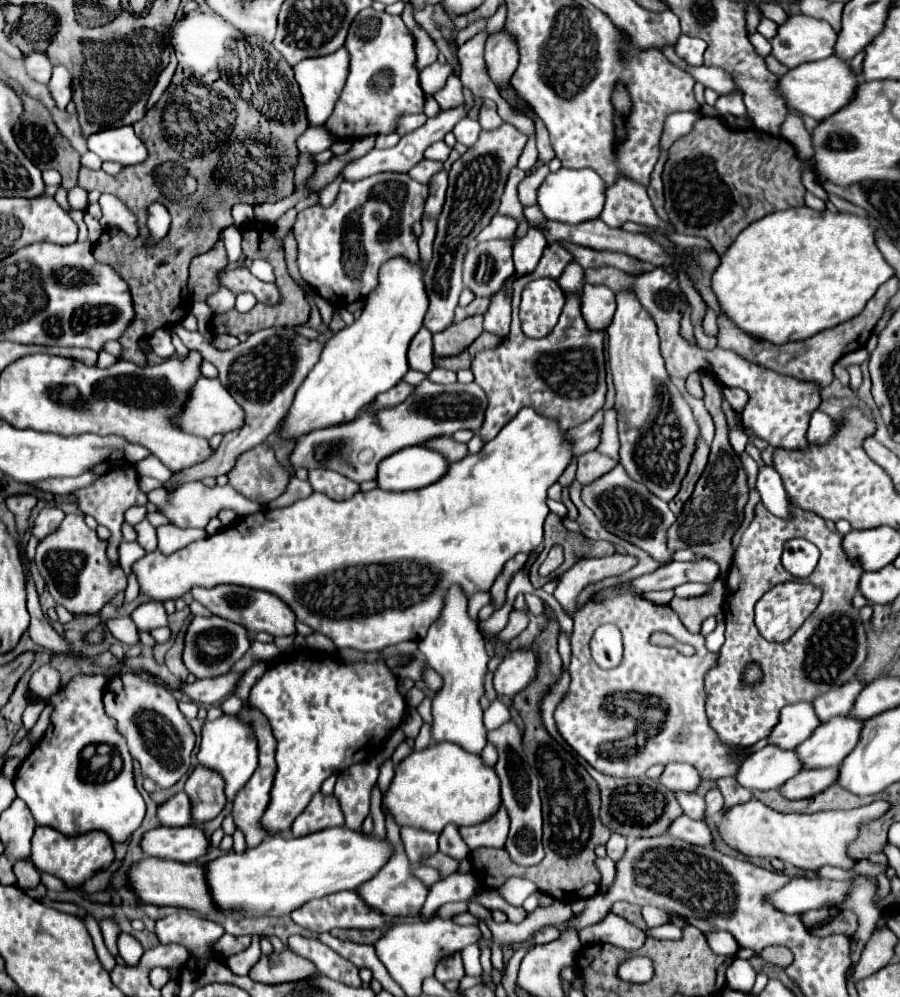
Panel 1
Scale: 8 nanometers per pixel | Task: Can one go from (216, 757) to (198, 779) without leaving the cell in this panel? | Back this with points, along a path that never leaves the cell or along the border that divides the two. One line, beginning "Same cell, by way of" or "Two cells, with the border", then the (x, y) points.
Two cells, with the border (199, 765), (211, 769), (213, 772), (216, 772), (216, 775), (220, 776), (220, 779), (223, 779), (224, 795), (226, 798), (226, 802)

